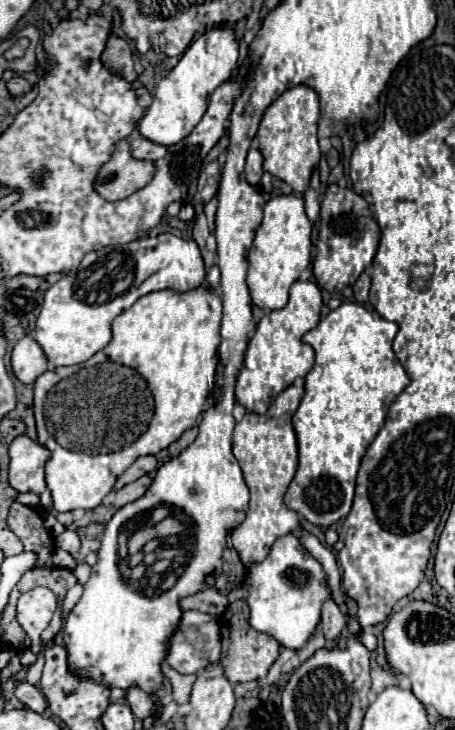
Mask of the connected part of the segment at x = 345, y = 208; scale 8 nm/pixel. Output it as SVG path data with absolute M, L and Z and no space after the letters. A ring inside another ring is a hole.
M330 184L322 196L320 208L316 258L312 264L314 276L320 288L328 292L340 292L346 286L352 286L362 270L370 266L380 242L380 228L372 218L368 202L350 188Z

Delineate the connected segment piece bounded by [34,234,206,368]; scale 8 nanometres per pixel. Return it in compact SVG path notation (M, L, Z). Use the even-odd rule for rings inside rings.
M158 234L154 238L90 252L76 270L46 290L34 340L54 368L82 364L110 342L112 320L128 310L140 296L164 288L190 292L202 286L204 280L206 270L196 242L182 240L174 234Z

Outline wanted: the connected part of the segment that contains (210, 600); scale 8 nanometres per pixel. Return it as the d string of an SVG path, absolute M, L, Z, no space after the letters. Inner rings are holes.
M206 588L202 592L196 592L192 596L186 596L180 600L182 610L200 610L206 614L220 616L226 610L226 596L222 596L216 588Z

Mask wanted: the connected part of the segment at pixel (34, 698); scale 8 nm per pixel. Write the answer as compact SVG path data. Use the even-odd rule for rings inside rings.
M22 682L20 686L16 686L16 698L26 708L30 708L30 710L34 710L38 714L44 714L44 710L46 710L46 698L44 698L44 694L36 686L32 686L28 682Z

